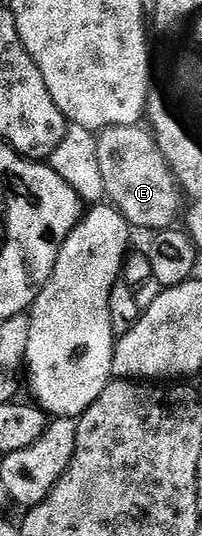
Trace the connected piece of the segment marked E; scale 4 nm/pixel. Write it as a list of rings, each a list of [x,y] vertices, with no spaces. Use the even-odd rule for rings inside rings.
[[[138,124],[100,131],[96,139],[106,199],[129,221],[130,227],[137,229],[138,226],[148,232],[176,227],[183,214],[183,191],[152,133],[144,125]]]

